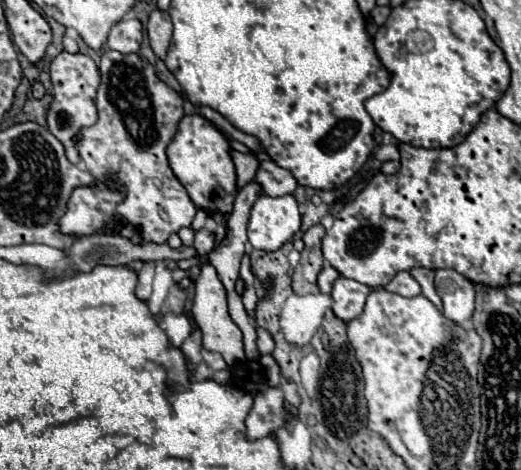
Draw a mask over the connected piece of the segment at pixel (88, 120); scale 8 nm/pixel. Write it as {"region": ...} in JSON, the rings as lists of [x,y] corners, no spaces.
{"region":[[[60,51],[50,61],[50,77],[52,77],[52,103],[46,111],[46,123],[48,131],[64,145],[68,161],[78,165],[82,159],[78,155],[74,139],[80,135],[84,127],[90,127],[98,121],[96,111],[96,89],[100,85],[100,71],[96,63],[82,53],[68,53]]]}

